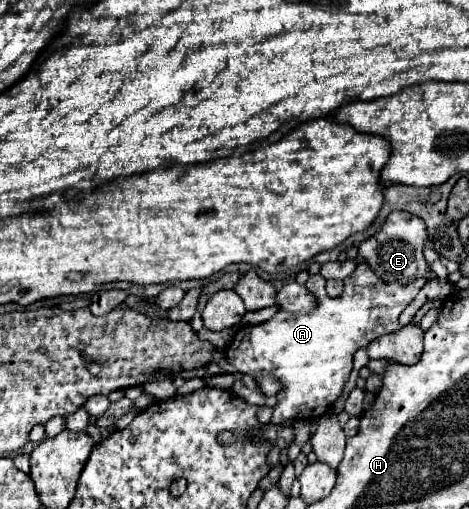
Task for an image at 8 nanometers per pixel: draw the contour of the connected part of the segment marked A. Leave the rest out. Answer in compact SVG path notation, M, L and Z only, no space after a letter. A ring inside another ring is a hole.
M359 262L355 272L345 278L343 294L339 298L329 298L325 294L325 278L321 274L312 275L305 286L319 302L313 314L289 314L279 310L267 322L243 326L227 348L229 364L241 374L251 374L255 378L273 376L281 382L277 406L271 414L273 424L297 418L317 418L339 398L353 370L355 350L367 346L373 338L399 330L399 314L417 296L425 282L427 278L417 278L407 286L401 286L399 282L385 284L365 262Z

